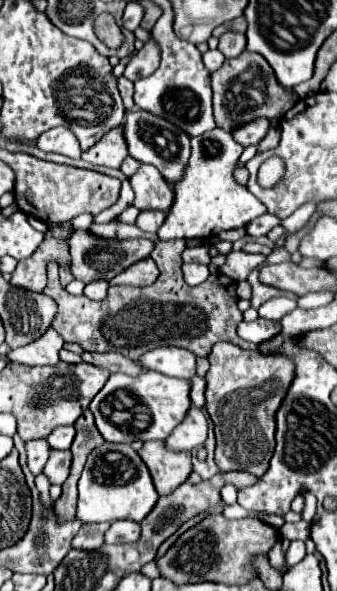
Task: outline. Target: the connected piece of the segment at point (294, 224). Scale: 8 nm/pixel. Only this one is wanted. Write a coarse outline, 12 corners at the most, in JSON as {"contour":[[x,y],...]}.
{"contour":[[304,203],[282,221],[286,233],[300,231],[316,209],[316,203]]}

